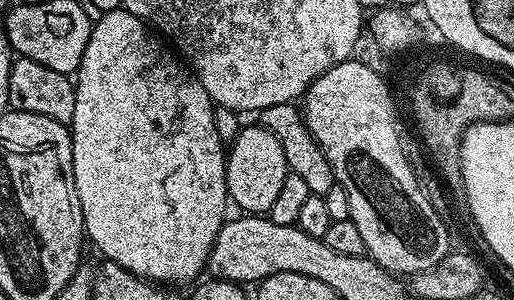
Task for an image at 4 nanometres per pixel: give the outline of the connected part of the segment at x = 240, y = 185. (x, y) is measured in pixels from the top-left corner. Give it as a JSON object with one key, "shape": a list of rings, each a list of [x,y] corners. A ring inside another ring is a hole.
{"shape":[[[252,124],[240,129],[237,140],[229,144],[227,156],[227,197],[232,203],[240,206],[247,216],[263,216],[273,208],[273,200],[281,193],[281,184],[289,172],[281,140],[271,130]]]}

